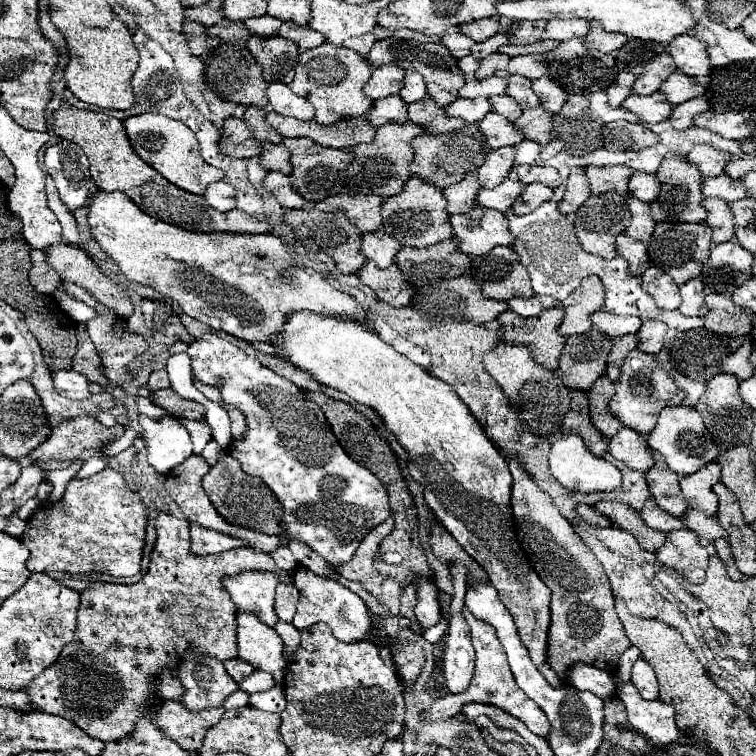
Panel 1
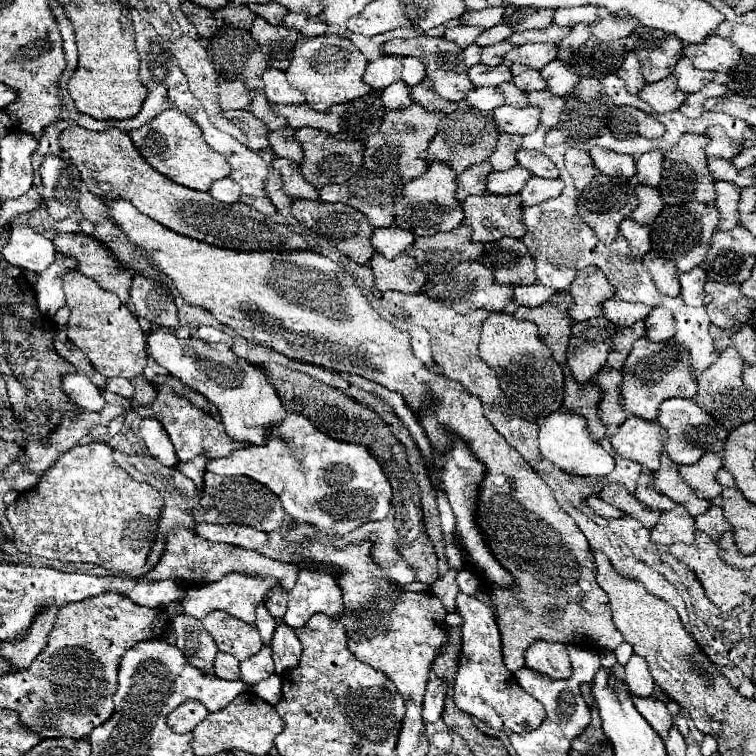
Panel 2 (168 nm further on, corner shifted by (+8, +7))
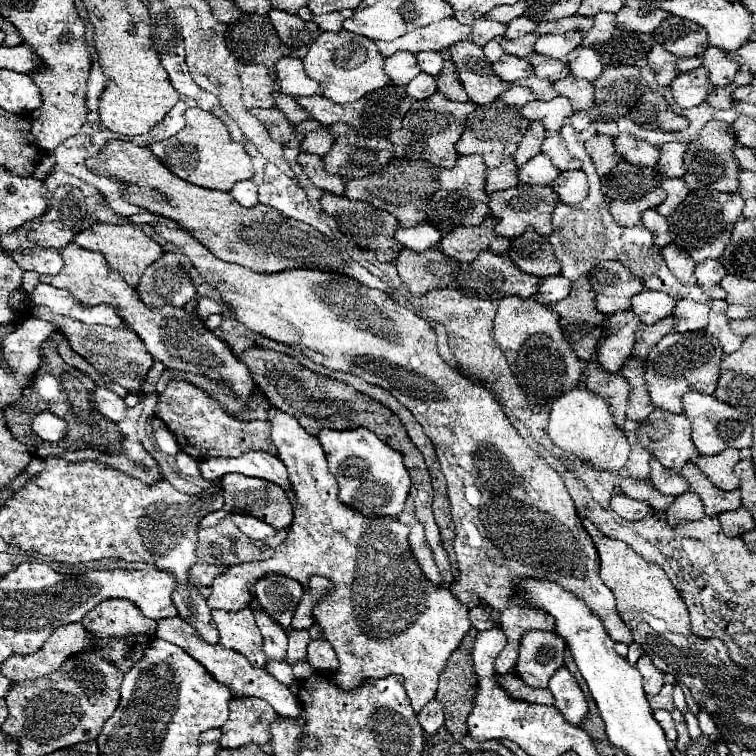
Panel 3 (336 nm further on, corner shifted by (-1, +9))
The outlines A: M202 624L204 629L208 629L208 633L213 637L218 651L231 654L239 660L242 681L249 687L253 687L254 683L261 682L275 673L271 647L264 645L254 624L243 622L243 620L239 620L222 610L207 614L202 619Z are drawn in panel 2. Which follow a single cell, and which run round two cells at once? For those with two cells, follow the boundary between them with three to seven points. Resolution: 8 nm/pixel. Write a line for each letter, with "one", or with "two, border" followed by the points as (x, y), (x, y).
A: two, border (264, 645), (253, 655), (239, 662)

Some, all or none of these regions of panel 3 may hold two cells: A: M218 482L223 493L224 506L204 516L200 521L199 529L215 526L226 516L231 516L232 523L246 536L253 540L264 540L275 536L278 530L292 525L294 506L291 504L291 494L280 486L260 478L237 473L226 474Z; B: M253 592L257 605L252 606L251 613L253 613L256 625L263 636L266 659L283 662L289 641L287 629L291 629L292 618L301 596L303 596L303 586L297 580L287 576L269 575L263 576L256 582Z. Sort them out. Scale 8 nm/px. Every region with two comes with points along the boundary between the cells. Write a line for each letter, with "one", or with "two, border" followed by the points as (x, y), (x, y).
A: two, border (230, 515), (233, 513), (252, 515), (269, 523), (277, 530)
B: two, border (256, 605), (260, 606), (286, 629)

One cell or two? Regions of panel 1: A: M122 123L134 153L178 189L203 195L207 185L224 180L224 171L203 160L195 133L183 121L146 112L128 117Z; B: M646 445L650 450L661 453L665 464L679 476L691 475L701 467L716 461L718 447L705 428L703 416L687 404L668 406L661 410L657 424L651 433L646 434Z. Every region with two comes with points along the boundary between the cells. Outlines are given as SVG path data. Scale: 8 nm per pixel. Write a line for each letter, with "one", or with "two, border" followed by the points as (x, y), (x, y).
A: one
B: one

